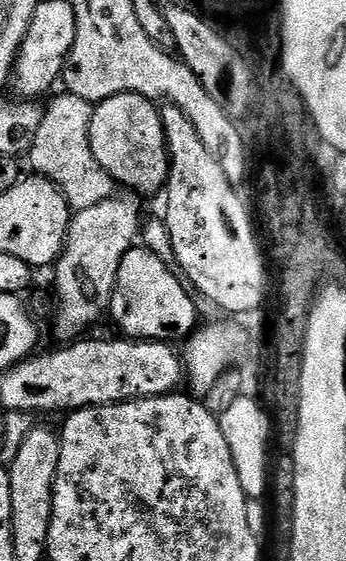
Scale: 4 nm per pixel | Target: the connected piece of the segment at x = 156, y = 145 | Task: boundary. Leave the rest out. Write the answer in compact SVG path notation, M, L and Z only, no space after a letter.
M120 93L106 101L96 102L89 124L91 151L111 175L114 183L121 181L161 181L169 179L169 145L161 122L161 109L150 98L138 93Z

